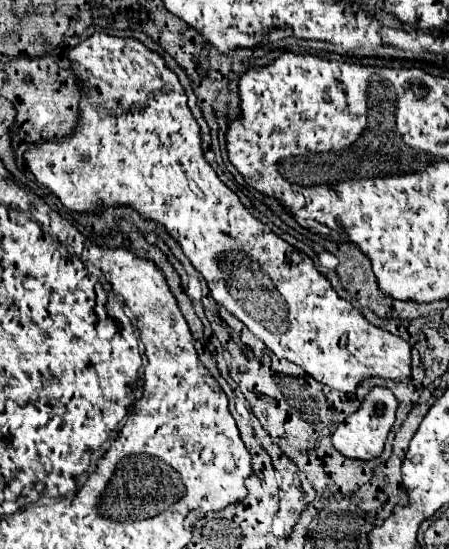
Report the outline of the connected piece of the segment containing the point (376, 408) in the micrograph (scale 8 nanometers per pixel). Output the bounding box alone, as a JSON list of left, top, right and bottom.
[333,388,397,460]

